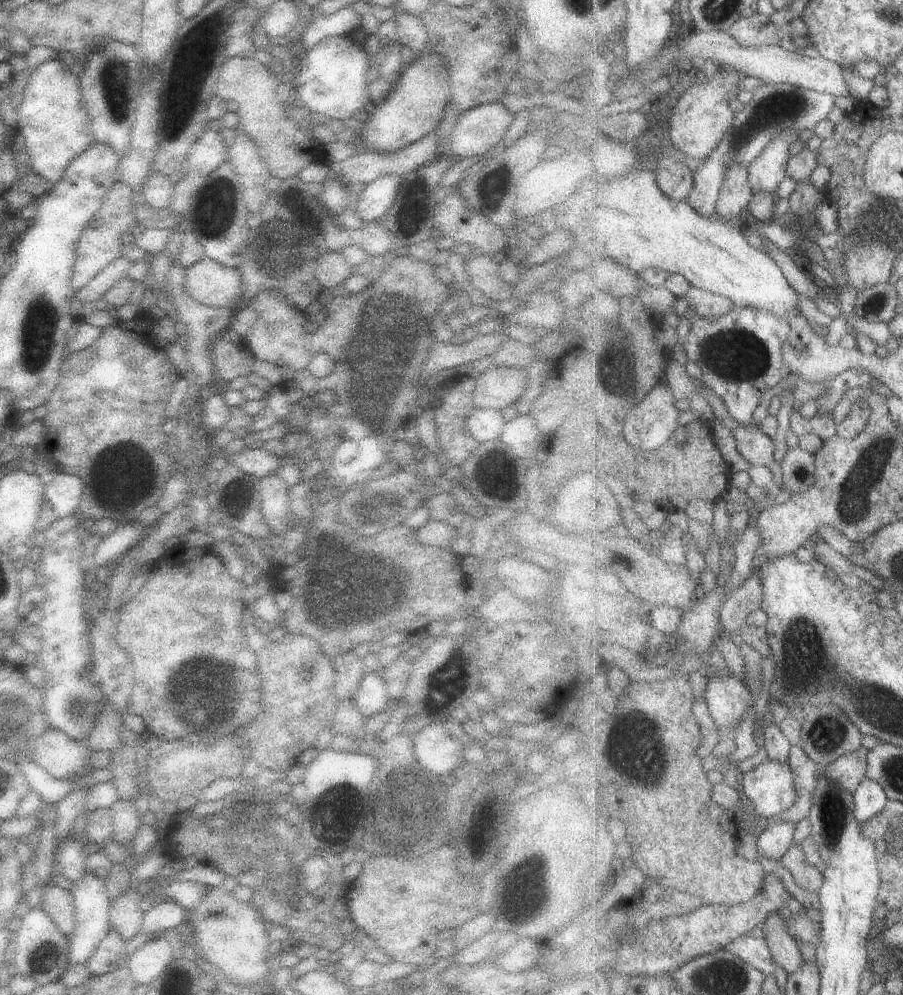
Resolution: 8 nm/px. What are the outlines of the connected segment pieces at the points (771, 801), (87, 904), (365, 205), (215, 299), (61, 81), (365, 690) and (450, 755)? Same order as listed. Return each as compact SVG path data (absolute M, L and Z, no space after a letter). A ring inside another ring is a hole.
M768 757L741 779L758 818L778 817L798 800L796 776L790 763L776 762Z
M88 871L84 873L84 878L76 884L72 893L74 904L76 904L76 932L74 932L72 942L70 942L70 963L86 964L90 960L90 956L96 952L98 942L112 928L110 922L111 900L107 895L104 881Z
M388 174L364 186L363 191L354 198L356 214L364 224L382 220L396 200L402 177Z
M205 256L186 270L184 290L201 305L236 311L242 296L242 274L239 268L222 266Z
M61 58L43 62L32 70L31 76L16 95L16 112L18 131L25 138L25 149L31 160L32 171L46 178L50 188L54 188L62 180L70 162L95 142L92 121L84 102L79 78L71 72Z
M366 672L364 680L358 688L358 694L356 694L356 702L358 702L362 716L368 718L368 716L382 712L390 700L384 680L376 672Z
M432 722L414 734L414 754L432 774L452 774L462 764L462 746L454 740L442 722Z

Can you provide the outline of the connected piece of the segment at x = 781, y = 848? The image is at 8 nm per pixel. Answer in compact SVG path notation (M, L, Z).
M778 822L768 830L759 834L758 850L760 854L774 862L775 867L794 847L794 834L798 824L794 822Z

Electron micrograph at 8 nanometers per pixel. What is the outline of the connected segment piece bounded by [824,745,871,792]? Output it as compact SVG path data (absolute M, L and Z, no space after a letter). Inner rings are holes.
M862 745L860 750L842 756L824 768L826 778L838 782L846 790L856 792L867 780L870 753L871 749Z

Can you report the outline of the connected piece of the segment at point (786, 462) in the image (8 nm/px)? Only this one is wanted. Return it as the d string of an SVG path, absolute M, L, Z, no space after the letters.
M802 446L791 448L781 462L783 482L793 493L810 490L817 476L817 455L804 450Z

